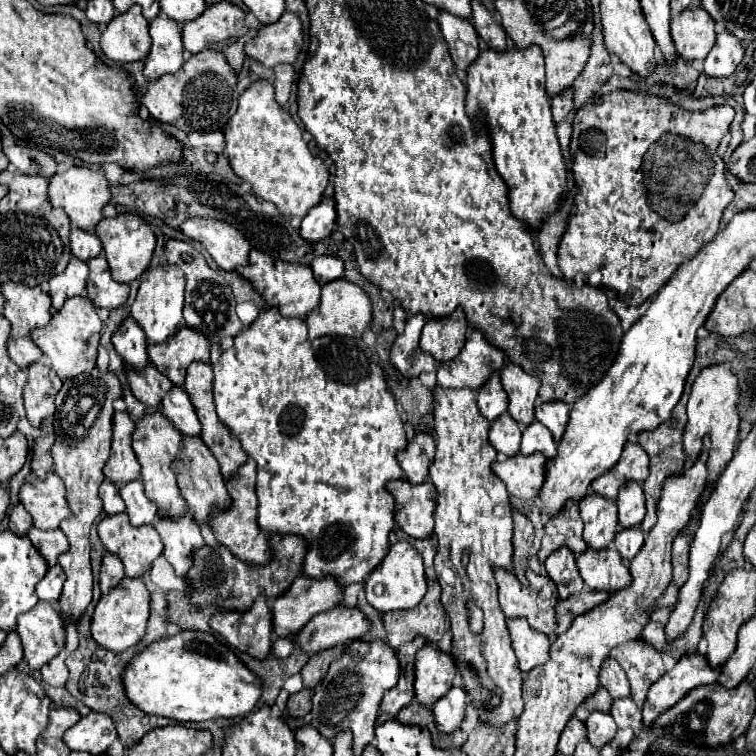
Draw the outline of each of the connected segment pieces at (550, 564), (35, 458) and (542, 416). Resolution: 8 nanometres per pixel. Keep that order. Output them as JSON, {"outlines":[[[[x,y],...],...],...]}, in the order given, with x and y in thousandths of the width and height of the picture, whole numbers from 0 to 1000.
{"outlines":[[[[749,724],[735,726],[735,729],[722,739],[720,747],[722,747],[725,763],[735,771],[738,787],[741,787],[743,792],[749,792],[749,790],[770,782],[772,769],[770,769],[767,758],[765,758],[762,739],[759,739],[759,734],[757,734],[754,726],[749,726]]],[[[58,557],[53,575],[45,586],[45,602],[42,602],[42,626],[53,634],[61,634],[61,626],[69,620],[71,607],[69,607],[69,589],[74,586],[74,573],[69,557]]],[[[746,530],[714,533],[709,538],[709,554],[730,570],[733,583],[741,583],[741,578],[746,575],[746,567],[751,560],[751,546],[754,546],[754,536],[749,536]]]]}

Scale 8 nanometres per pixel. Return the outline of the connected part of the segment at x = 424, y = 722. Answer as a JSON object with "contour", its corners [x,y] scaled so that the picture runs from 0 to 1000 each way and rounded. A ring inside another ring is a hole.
{"contour":[[[545,927],[542,933],[537,933],[526,948],[524,948],[529,956],[534,959],[553,959],[553,962],[569,962],[574,956],[574,948],[571,948],[571,940],[561,933],[553,933],[550,927]]]}

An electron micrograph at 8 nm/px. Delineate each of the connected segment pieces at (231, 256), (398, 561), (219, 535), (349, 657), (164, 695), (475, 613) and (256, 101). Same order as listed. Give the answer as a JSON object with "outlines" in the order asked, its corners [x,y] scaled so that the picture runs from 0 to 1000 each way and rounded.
{"outlines":[[[[257,287],[254,292],[241,295],[238,306],[246,313],[272,324],[272,332],[278,335],[278,340],[296,358],[312,358],[328,345],[328,337],[333,329],[331,321],[320,313],[315,303],[310,303],[296,292]]],[[[524,716],[516,721],[513,734],[505,739],[505,747],[500,747],[500,753],[495,753],[495,758],[489,758],[484,766],[484,792],[495,806],[505,811],[548,806],[563,787],[563,774],[566,771],[561,761],[558,734],[540,716]]],[[[328,607],[315,626],[299,639],[307,668],[299,676],[286,679],[278,687],[278,697],[286,708],[286,713],[299,721],[312,737],[317,737],[325,745],[339,745],[339,747],[352,747],[357,742],[357,718],[354,718],[354,705],[347,705],[341,700],[341,663],[339,663],[339,610]]],[[[466,848],[455,856],[452,866],[444,869],[434,885],[429,901],[415,911],[410,956],[434,978],[447,967],[463,964],[468,972],[468,996],[476,999],[484,985],[495,980],[495,962],[503,938],[505,919],[526,903],[529,874],[519,856],[508,848]]],[[[241,835],[230,843],[204,848],[198,856],[193,856],[185,866],[180,866],[172,874],[169,885],[164,888],[164,903],[169,925],[183,938],[188,938],[190,943],[233,951],[238,956],[275,954],[288,948],[299,951],[323,948],[336,938],[336,933],[347,919],[344,896],[336,888],[331,888],[299,851],[288,848],[280,837],[265,837],[265,835]]],[[[619,800],[619,808],[622,808],[622,829],[627,837],[635,837],[638,835],[638,808],[630,803],[630,800]]],[[[341,104],[317,126],[315,147],[296,165],[296,179],[296,200],[312,231],[333,245],[333,255],[339,261],[360,266],[376,284],[402,287],[397,298],[397,311],[402,316],[423,319],[444,306],[447,282],[442,276],[442,263],[426,263],[437,237],[434,218],[421,205],[413,205],[407,189],[399,184],[399,171],[384,149],[365,136],[360,110]]]]}

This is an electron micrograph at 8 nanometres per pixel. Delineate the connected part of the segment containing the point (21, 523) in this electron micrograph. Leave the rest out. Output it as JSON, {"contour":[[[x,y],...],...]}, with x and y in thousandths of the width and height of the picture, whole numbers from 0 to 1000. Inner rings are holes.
{"contour":[[[29,668],[16,671],[11,697],[13,697],[13,702],[21,705],[21,708],[37,708],[37,702],[42,700],[42,684],[40,684],[40,679],[37,679]]]}

